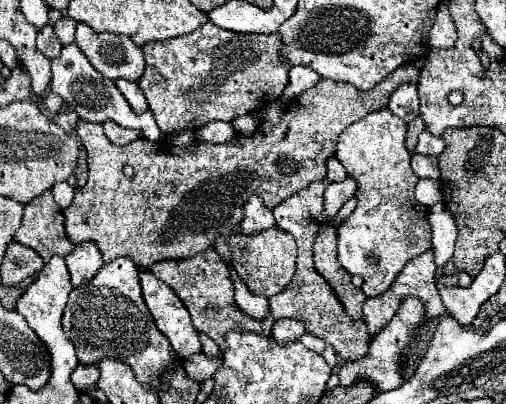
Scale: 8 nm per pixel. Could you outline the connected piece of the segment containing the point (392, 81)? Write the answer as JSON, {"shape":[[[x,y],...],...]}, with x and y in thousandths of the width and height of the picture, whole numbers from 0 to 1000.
{"shape":[[[812,156],[781,171],[781,181],[765,191],[765,200],[753,200],[749,210],[741,210],[741,220],[729,225],[702,220],[686,205],[662,205],[654,196],[634,196],[623,215],[607,220],[567,260],[567,280],[559,285],[559,300],[551,309],[512,304],[508,324],[496,339],[480,339],[476,329],[468,329],[464,344],[445,359],[385,349],[381,364],[346,369],[346,359],[338,359],[334,349],[291,349],[287,339],[279,339],[255,359],[231,364],[204,329],[204,309],[156,295],[148,324],[172,369],[176,438],[172,458],[148,473],[144,502],[125,522],[132,587],[144,606],[184,597],[196,611],[208,651],[231,636],[255,636],[271,661],[283,666],[294,666],[310,646],[366,641],[393,621],[405,621],[433,582],[464,567],[480,547],[480,507],[488,488],[512,483],[528,517],[543,517],[583,473],[595,473],[619,448],[642,443],[642,399],[662,384],[670,334],[694,304],[706,304],[721,285],[765,265],[769,240],[785,215],[824,200],[828,171]]]}

